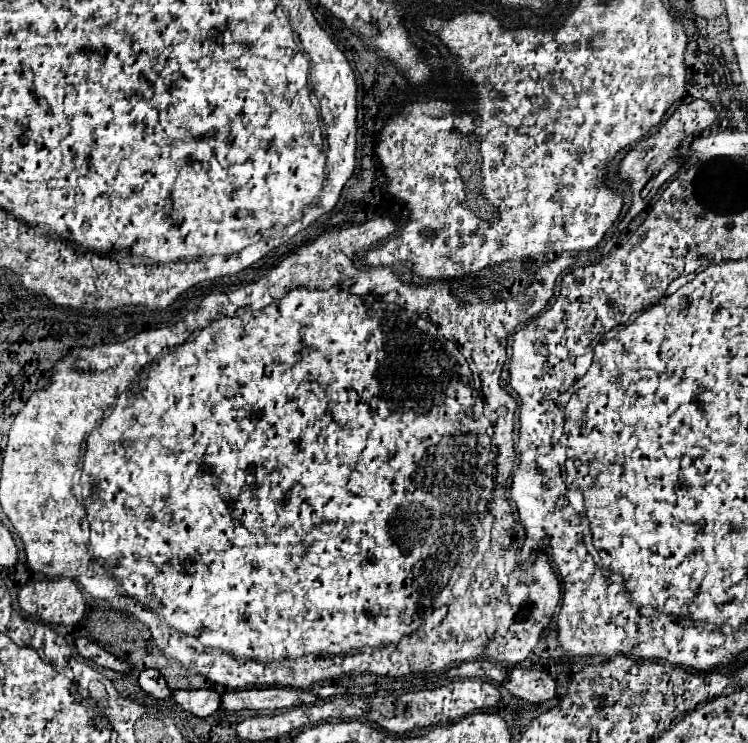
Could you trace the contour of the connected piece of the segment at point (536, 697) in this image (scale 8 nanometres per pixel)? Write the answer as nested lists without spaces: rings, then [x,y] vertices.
[[[514,668],[514,670],[510,670],[508,678],[504,680],[504,686],[516,698],[522,698],[522,700],[528,700],[534,704],[546,702],[546,700],[554,698],[554,694],[556,694],[554,680],[546,672],[536,672],[536,670]]]

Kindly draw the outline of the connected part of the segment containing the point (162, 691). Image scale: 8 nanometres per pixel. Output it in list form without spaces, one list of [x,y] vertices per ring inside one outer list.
[[[148,668],[148,670],[142,670],[140,676],[138,676],[138,684],[144,692],[152,694],[154,698],[168,698],[170,696],[170,688],[166,686],[162,674],[154,668]]]

